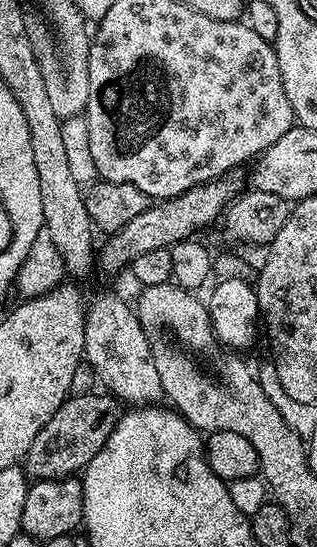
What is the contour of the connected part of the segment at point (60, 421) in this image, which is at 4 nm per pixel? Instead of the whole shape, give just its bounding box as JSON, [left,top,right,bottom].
[23,392,123,480]

